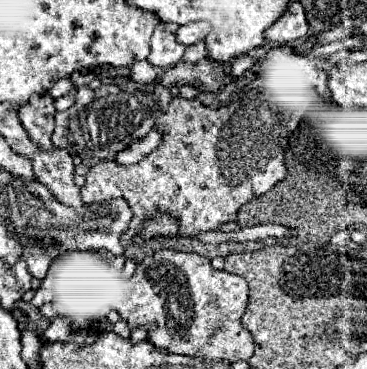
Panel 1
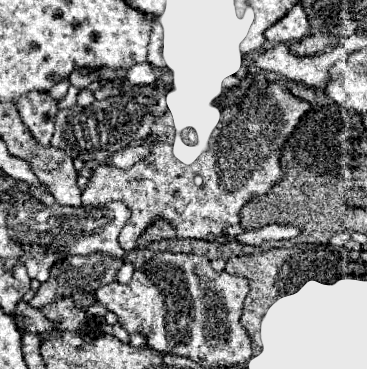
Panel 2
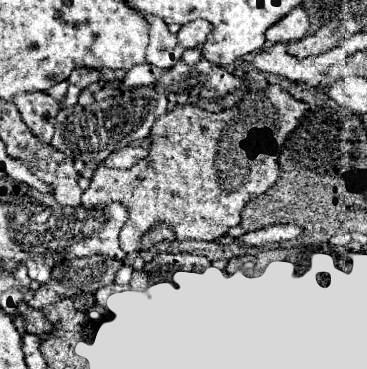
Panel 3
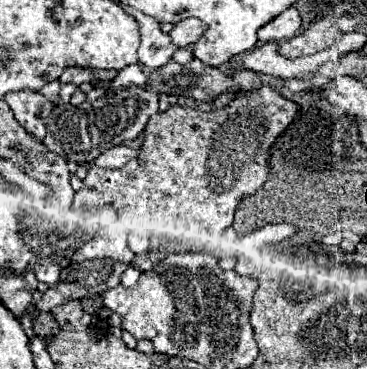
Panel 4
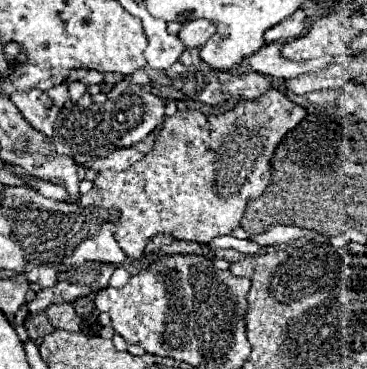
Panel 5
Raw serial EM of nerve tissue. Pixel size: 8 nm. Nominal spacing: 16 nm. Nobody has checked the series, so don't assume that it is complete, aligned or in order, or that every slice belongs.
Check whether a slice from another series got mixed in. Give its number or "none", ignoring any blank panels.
none

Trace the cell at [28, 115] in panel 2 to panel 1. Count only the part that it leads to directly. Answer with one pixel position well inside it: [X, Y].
[38, 113]

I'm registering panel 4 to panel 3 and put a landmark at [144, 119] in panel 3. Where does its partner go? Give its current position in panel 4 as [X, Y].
[136, 118]

